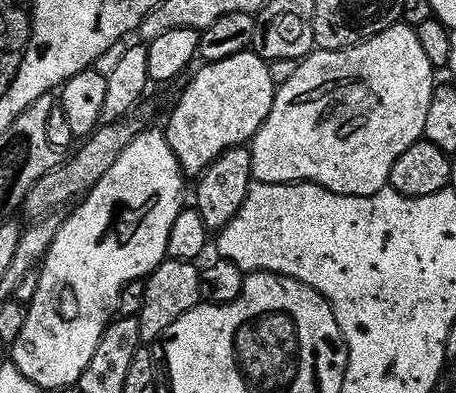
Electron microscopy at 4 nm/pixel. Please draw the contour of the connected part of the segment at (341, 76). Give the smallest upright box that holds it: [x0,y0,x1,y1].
[250,24,438,197]

